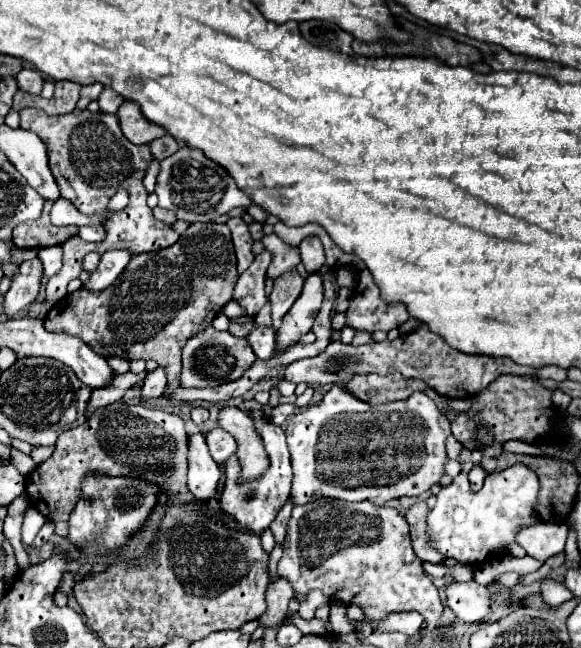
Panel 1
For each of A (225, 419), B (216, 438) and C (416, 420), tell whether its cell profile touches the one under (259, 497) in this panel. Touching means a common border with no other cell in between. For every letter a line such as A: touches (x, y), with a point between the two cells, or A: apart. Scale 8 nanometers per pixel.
A: touches (267, 457)
B: touches (228, 459)
C: touches (291, 471)

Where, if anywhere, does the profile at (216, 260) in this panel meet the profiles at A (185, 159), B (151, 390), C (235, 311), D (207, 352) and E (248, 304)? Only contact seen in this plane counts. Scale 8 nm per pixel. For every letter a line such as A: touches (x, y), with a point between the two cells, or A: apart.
A: touches (202, 222)
B: touches (165, 377)
C: touches (225, 304)
D: touches (181, 350)
E: touches (235, 286)

